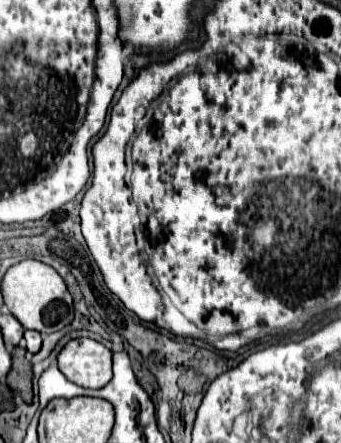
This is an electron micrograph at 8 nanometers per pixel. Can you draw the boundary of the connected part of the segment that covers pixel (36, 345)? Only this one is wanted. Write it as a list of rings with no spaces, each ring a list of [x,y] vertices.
[[[26,330],[24,332],[24,340],[26,340],[26,348],[28,348],[28,352],[38,352],[40,350],[40,344],[42,344],[42,340],[40,340],[40,334],[36,332],[36,330]]]

